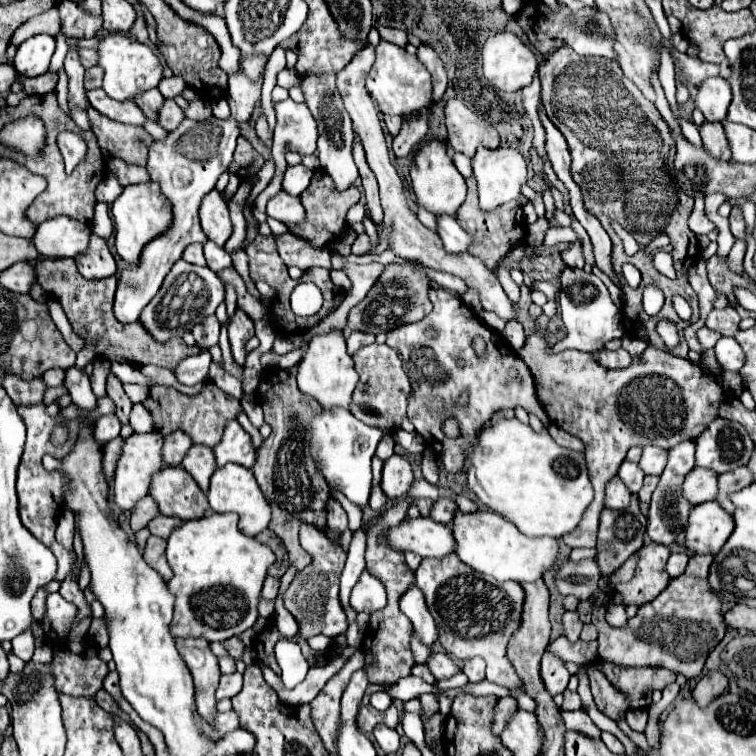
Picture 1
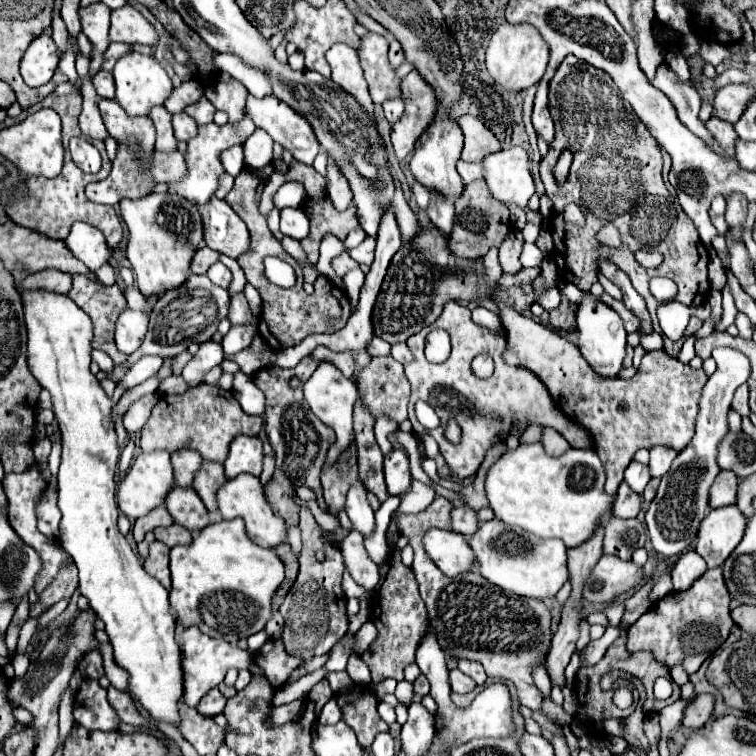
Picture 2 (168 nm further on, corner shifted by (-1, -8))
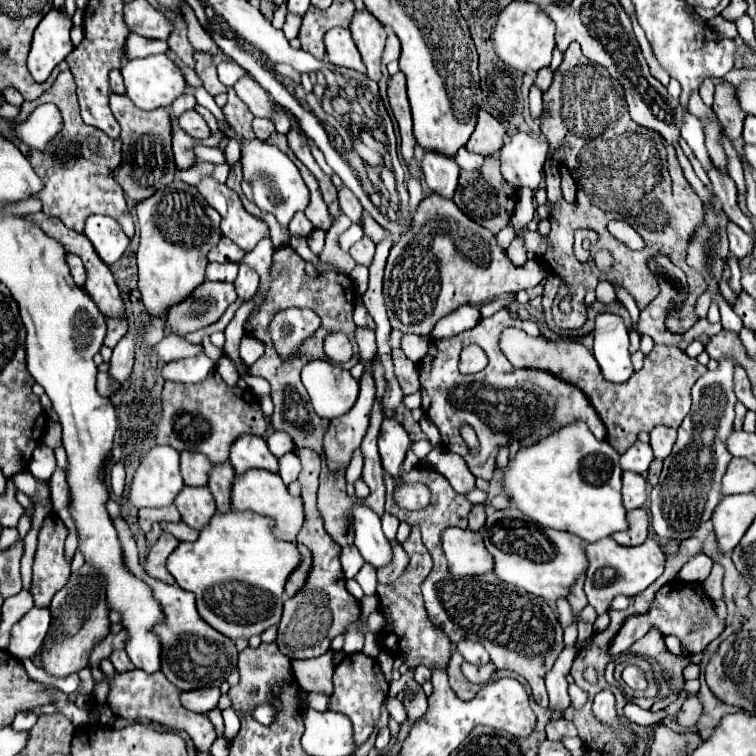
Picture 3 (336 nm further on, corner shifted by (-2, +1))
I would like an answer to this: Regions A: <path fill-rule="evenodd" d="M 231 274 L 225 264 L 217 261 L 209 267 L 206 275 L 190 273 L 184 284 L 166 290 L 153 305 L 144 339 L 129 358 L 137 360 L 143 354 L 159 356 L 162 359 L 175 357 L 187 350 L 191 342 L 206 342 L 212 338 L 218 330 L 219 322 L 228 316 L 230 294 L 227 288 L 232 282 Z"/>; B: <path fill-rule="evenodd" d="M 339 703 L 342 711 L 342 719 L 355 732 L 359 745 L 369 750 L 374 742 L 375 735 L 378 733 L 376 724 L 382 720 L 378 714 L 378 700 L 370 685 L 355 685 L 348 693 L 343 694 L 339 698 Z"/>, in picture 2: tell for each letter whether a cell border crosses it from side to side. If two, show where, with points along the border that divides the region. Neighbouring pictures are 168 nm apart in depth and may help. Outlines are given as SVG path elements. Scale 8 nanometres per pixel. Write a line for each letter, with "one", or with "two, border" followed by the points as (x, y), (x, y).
A: two, border (206, 274), (213, 282), (226, 289)
B: one

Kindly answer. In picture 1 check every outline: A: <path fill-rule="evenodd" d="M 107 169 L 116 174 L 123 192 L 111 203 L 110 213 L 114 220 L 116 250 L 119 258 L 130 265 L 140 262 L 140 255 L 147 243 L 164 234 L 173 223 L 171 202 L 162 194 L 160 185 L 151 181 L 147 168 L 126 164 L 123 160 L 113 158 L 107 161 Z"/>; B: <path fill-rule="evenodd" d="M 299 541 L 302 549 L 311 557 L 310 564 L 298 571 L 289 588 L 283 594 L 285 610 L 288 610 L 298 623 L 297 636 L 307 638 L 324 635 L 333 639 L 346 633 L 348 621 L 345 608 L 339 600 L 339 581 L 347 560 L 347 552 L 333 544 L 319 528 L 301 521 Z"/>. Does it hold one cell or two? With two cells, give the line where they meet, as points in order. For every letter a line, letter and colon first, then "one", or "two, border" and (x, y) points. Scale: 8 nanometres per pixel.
A: two, border (151, 181), (134, 183), (123, 187)
B: one

